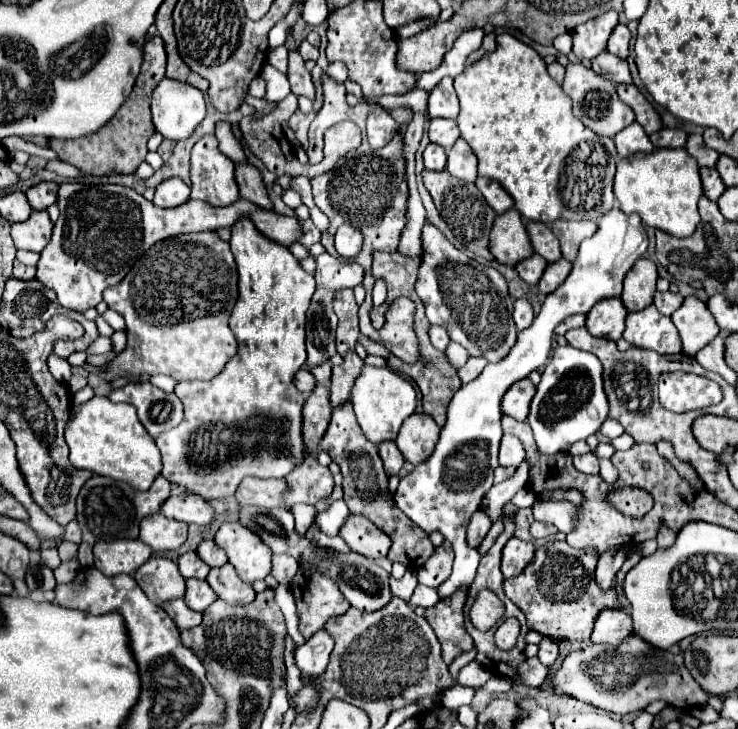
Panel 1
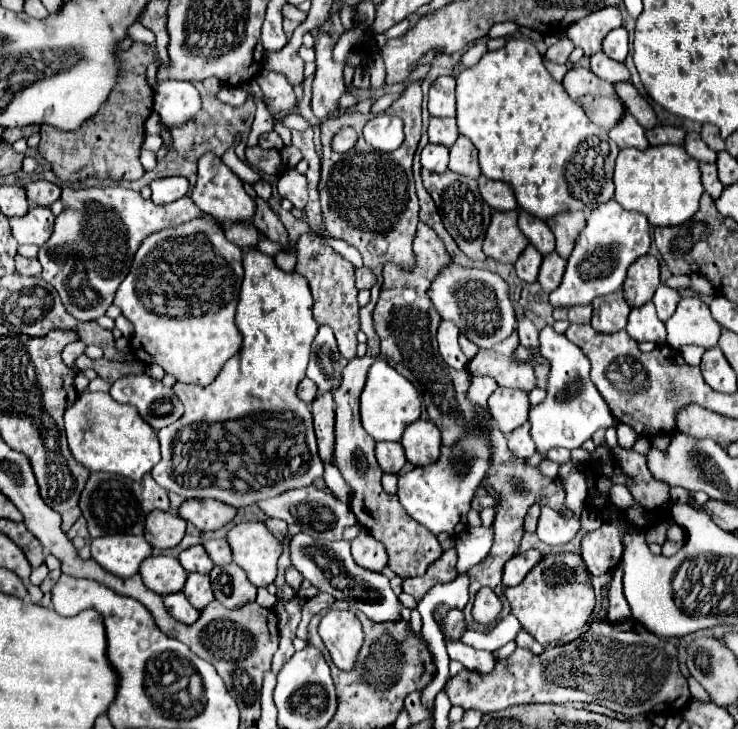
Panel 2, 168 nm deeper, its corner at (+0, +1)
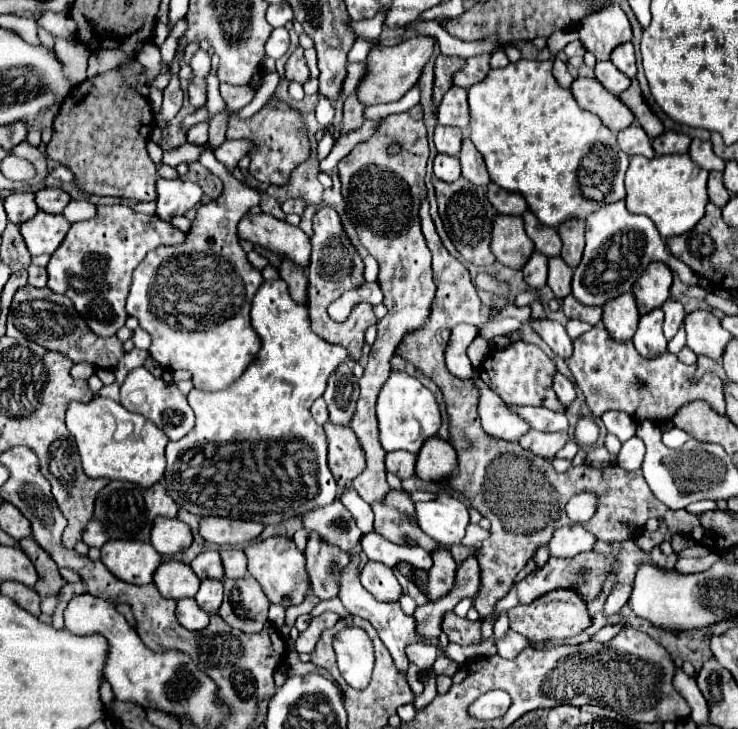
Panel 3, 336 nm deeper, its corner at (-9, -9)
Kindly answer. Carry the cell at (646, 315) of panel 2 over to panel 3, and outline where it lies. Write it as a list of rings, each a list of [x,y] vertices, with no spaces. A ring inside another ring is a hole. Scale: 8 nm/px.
[[[655,308],[639,318],[639,328],[633,336],[633,344],[645,358],[655,358],[667,350],[663,336],[663,310]]]

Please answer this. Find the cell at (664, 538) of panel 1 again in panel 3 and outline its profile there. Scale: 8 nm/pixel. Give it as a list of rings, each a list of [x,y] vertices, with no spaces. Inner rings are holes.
[[[713,554],[705,558],[679,558],[675,564],[675,570],[681,574],[693,574],[693,572],[703,572],[707,566],[711,566],[717,558]]]

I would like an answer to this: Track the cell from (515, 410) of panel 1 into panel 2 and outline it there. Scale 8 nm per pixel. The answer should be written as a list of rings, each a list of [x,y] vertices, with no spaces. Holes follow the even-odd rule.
[[[496,388],[488,398],[488,412],[502,434],[510,434],[528,420],[528,394],[512,388]]]

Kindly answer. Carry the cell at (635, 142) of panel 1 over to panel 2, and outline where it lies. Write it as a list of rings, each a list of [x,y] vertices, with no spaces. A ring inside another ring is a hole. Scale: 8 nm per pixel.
[[[626,112],[622,116],[622,120],[610,130],[610,140],[614,140],[618,144],[618,148],[638,148],[638,150],[646,150],[648,148],[648,140],[644,134],[644,128],[640,128],[640,124]]]

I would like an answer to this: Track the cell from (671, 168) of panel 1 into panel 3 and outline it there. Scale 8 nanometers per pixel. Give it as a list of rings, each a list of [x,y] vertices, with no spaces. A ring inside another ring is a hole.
[[[669,154],[669,156],[659,156],[659,158],[655,156],[653,160],[647,160],[643,156],[633,156],[631,164],[627,168],[627,174],[625,174],[624,186],[627,190],[627,196],[625,196],[627,210],[633,214],[649,216],[655,222],[655,226],[663,238],[685,234],[687,230],[691,230],[703,218],[705,206],[709,202],[709,198],[707,198],[707,172],[701,170],[687,154]]]

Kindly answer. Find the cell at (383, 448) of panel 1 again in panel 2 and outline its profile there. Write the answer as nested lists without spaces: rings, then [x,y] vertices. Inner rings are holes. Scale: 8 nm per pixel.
[[[378,442],[376,444],[376,460],[380,468],[388,474],[398,474],[406,464],[404,448],[400,442]]]

